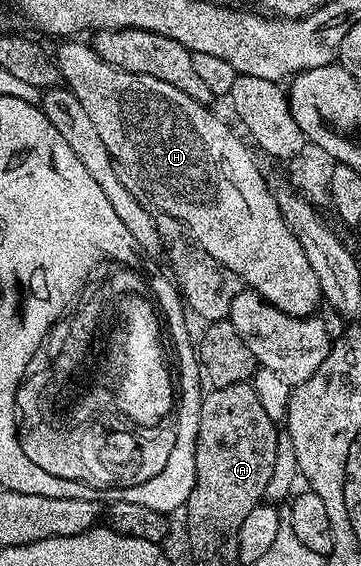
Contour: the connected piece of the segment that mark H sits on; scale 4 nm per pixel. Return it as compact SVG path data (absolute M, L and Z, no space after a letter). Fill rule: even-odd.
M66 40L59 46L62 47L59 48L58 54L56 53L56 61L61 81L76 96L76 100L80 100L80 105L84 108L84 112L88 112L89 118L92 119L92 125L96 127L96 132L100 135L100 140L104 140L104 148L108 148L108 152L114 157L115 163L123 171L130 170L131 176L158 201L158 206L162 209L161 213L178 219L186 227L189 237L197 245L202 246L204 252L208 252L208 256L212 256L219 264L227 266L232 272L236 272L242 277L243 283L249 289L255 290L265 302L271 302L276 308L284 311L285 314L291 314L297 318L311 317L317 311L314 309L317 308L318 304L320 306L320 303L323 301L320 280L312 272L300 240L297 239L289 224L282 218L282 212L278 207L275 191L272 189L271 184L269 186L266 183L266 178L262 175L261 168L254 163L254 158L250 155L249 148L234 135L233 128L224 119L217 118L210 106L202 106L196 100L192 100L192 96L184 96L184 92L180 92L180 88L176 88L172 84L164 84L164 80L156 80L156 76L129 74L104 60L100 60L98 54L94 51L93 45L86 43L85 46L82 40Z

